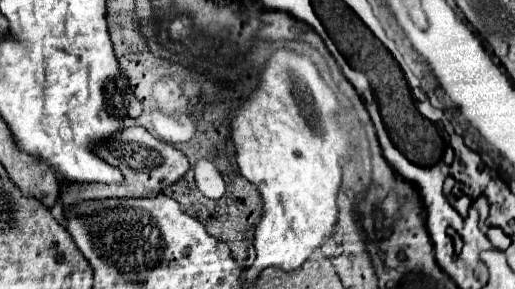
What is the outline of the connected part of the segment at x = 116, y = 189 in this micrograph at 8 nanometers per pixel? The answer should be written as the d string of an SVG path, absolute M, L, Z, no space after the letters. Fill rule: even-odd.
M126 126L122 132L114 134L102 146L98 146L98 156L112 166L118 166L126 178L122 186L114 184L90 184L90 186L62 186L60 200L64 206L72 206L84 200L100 200L100 198L150 198L158 196L166 186L178 182L188 170L188 158L184 152L176 150L172 144L156 140L142 126Z

